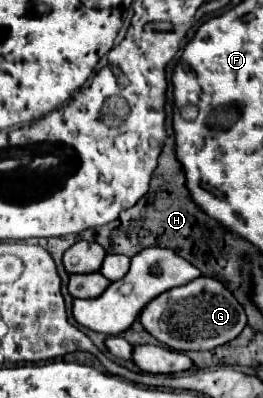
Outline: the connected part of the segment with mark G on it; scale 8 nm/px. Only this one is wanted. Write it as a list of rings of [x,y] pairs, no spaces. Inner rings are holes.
[[[195,278],[185,286],[171,288],[161,296],[153,298],[139,314],[139,322],[143,328],[155,336],[161,344],[169,346],[171,350],[189,352],[189,350],[213,350],[215,346],[227,344],[229,340],[237,338],[247,324],[245,312],[235,296],[215,278]],[[185,312],[191,314],[189,322],[185,320]]]

